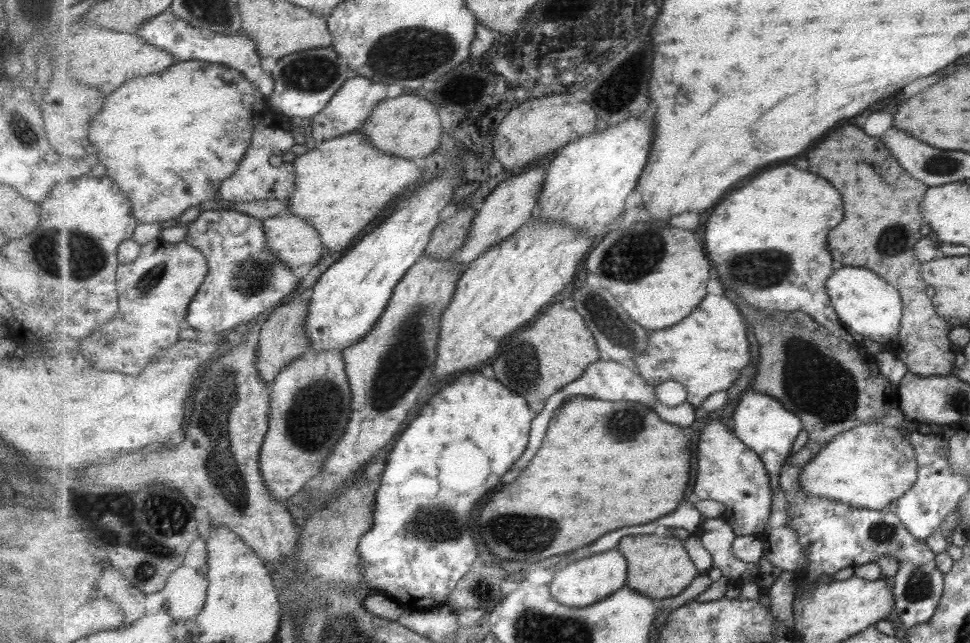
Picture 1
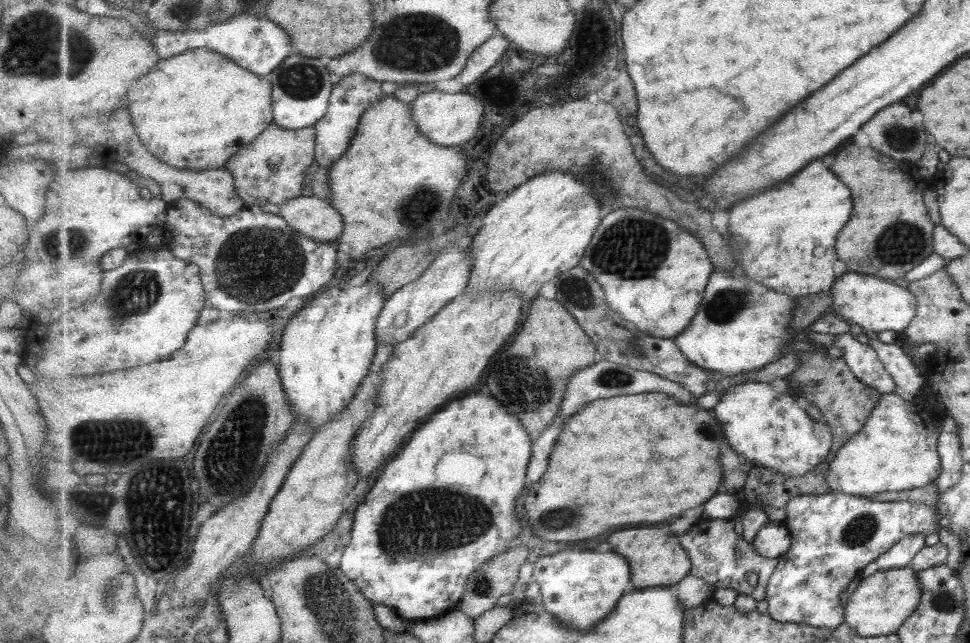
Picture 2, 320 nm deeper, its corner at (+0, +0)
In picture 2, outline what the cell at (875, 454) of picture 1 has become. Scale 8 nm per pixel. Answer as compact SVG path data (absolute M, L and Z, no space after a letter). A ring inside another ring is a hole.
M892 392L882 394L866 418L863 430L843 446L839 456L834 457L826 480L833 492L846 492L863 498L876 492L921 488L941 474L937 440L935 415L931 411L919 404L903 401Z

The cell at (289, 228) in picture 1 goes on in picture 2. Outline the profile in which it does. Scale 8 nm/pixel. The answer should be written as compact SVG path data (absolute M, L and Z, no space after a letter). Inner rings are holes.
M303 194L279 206L278 215L316 241L331 242L343 236L346 224L339 210L329 203L313 194Z

